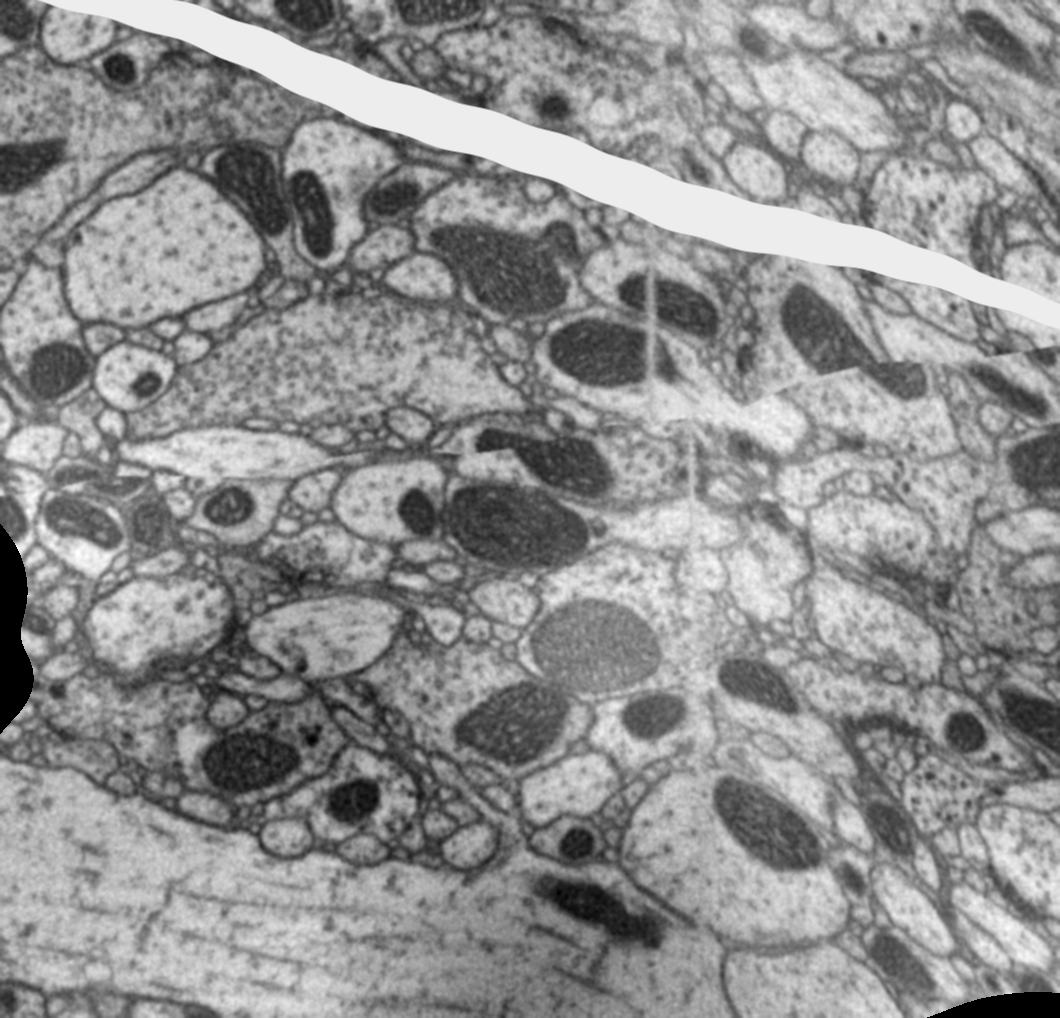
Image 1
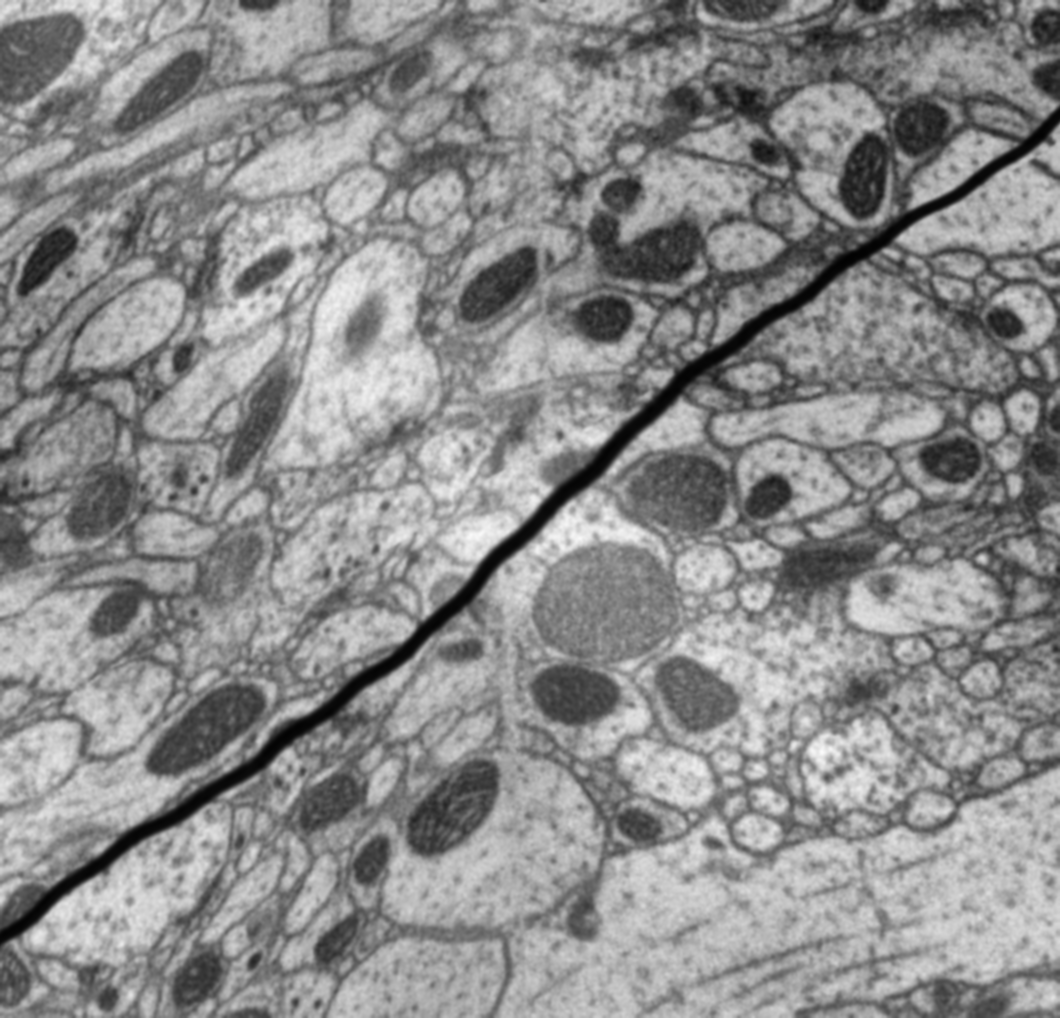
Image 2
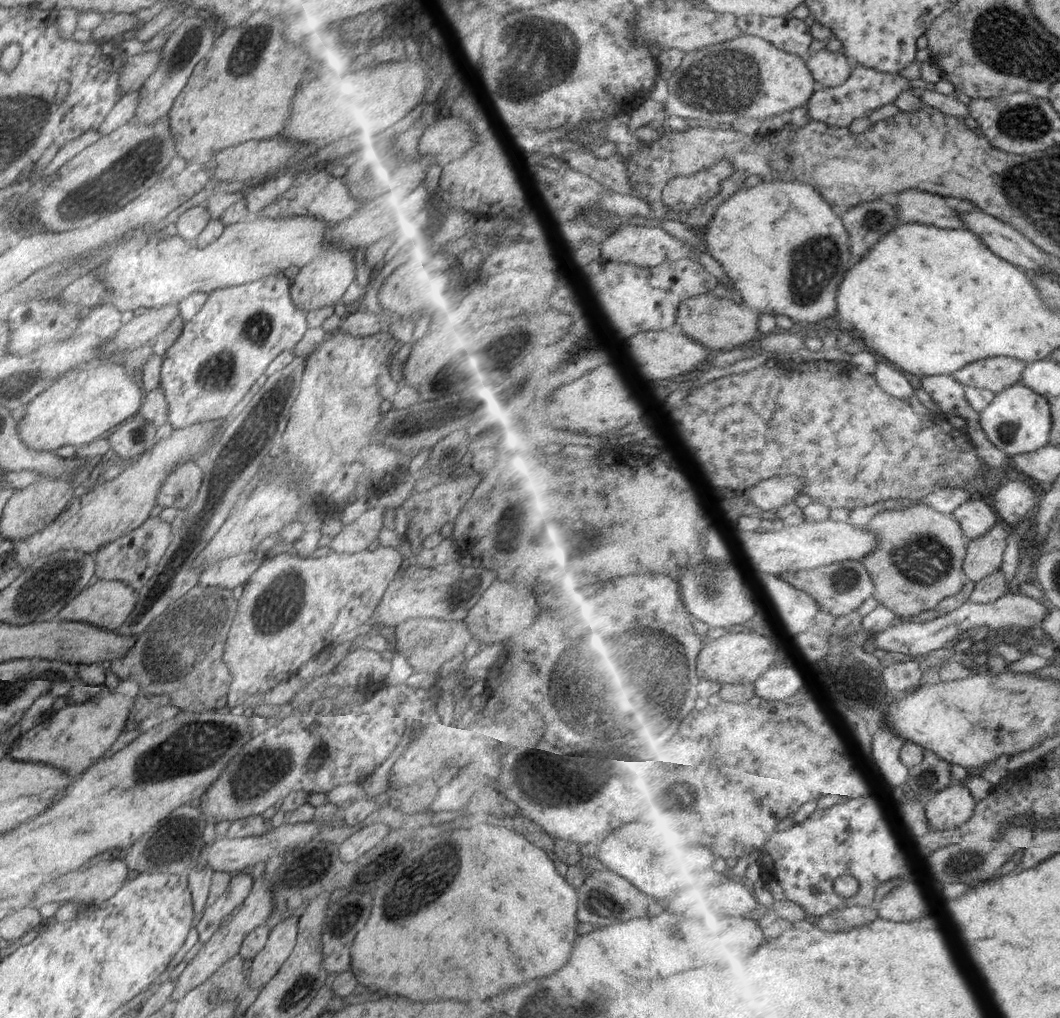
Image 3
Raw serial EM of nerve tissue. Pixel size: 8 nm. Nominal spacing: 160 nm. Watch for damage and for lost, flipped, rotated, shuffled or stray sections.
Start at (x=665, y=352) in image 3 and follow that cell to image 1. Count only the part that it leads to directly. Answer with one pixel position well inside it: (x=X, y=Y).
(x=423, y=276)

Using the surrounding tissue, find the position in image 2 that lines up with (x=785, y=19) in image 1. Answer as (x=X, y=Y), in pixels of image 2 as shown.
(x=406, y=37)

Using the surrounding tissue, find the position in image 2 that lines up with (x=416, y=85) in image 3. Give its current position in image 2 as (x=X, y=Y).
(x=409, y=1)

